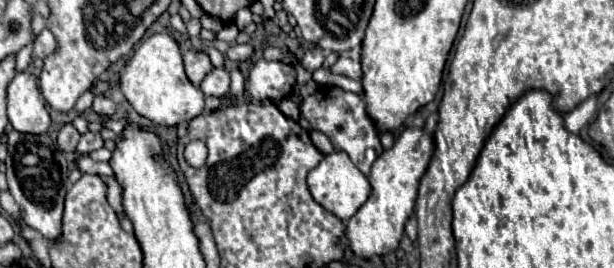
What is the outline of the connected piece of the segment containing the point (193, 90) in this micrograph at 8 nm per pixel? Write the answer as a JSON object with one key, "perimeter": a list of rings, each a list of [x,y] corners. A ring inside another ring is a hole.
{"perimeter":[[[167,33],[151,35],[127,61],[121,71],[121,93],[139,115],[159,125],[179,125],[183,121],[191,121],[201,115],[205,107],[205,95],[187,79],[179,45]]]}

